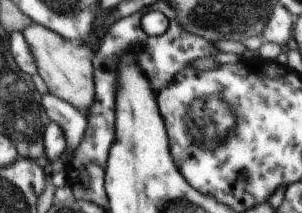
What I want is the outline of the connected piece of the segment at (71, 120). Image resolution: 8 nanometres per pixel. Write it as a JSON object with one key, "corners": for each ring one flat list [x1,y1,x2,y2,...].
{"corners":[[50,93,42,95,40,102,48,113,49,121,56,123,64,130,65,144,67,145,65,163,68,163,86,129,86,115]]}

